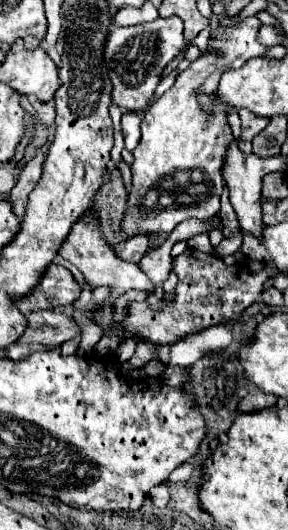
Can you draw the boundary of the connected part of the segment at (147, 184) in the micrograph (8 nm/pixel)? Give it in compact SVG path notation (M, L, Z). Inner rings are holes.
M243 20L225 30L213 30L209 50L223 52L223 58L217 58L211 52L199 56L145 112L141 122L141 140L133 150L133 182L121 222L123 240L139 234L169 234L187 218L209 220L219 212L219 198L223 192L221 164L231 142L231 128L225 118L229 106L215 102L215 112L205 116L195 94L215 94L219 78L225 70L239 68L249 58L263 56L265 46L257 42L259 26L261 22Z

